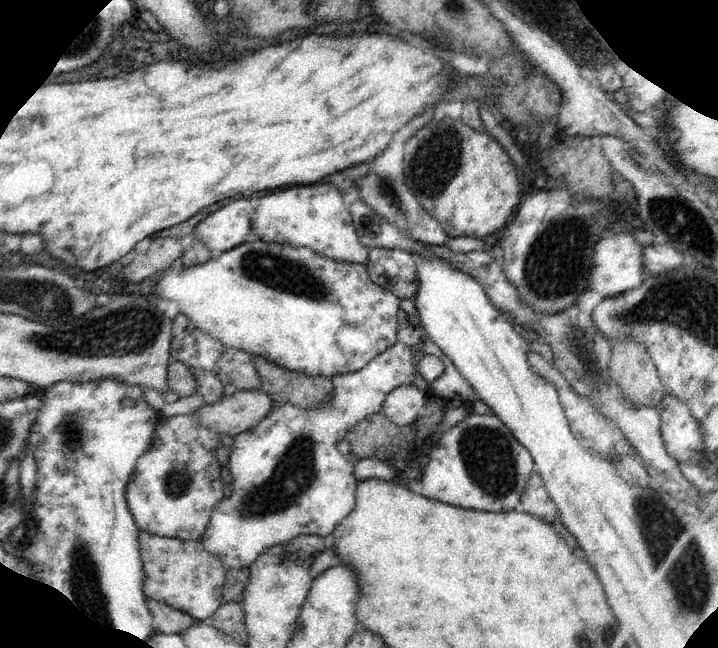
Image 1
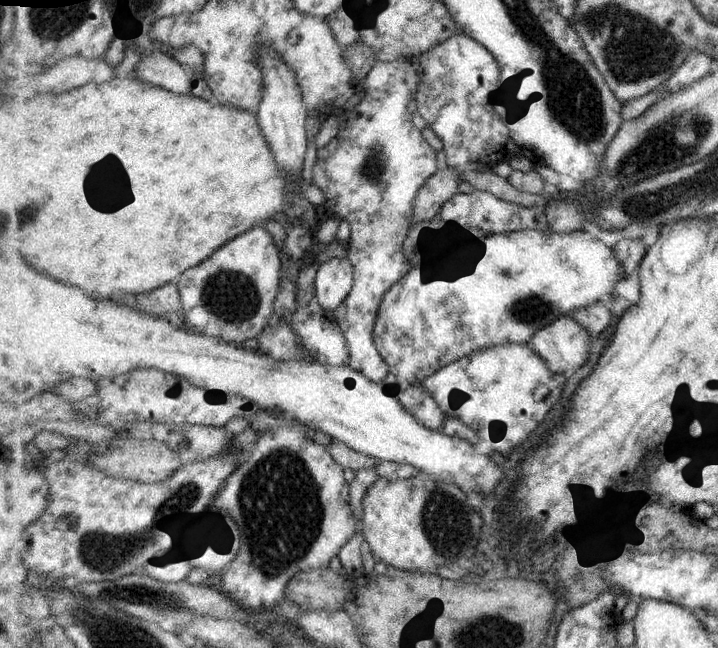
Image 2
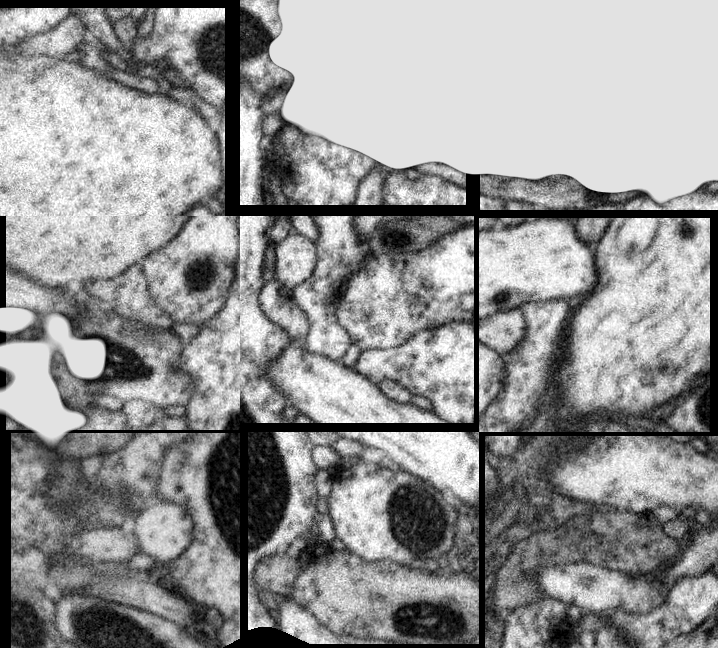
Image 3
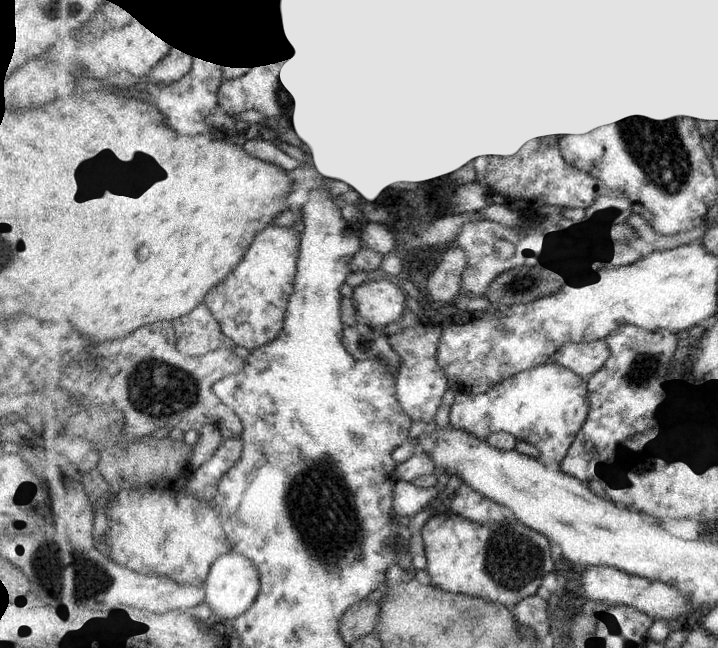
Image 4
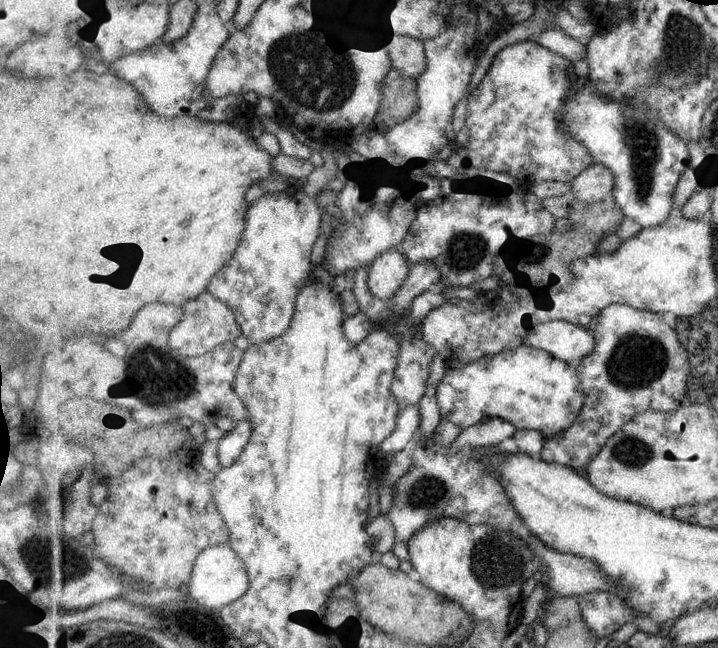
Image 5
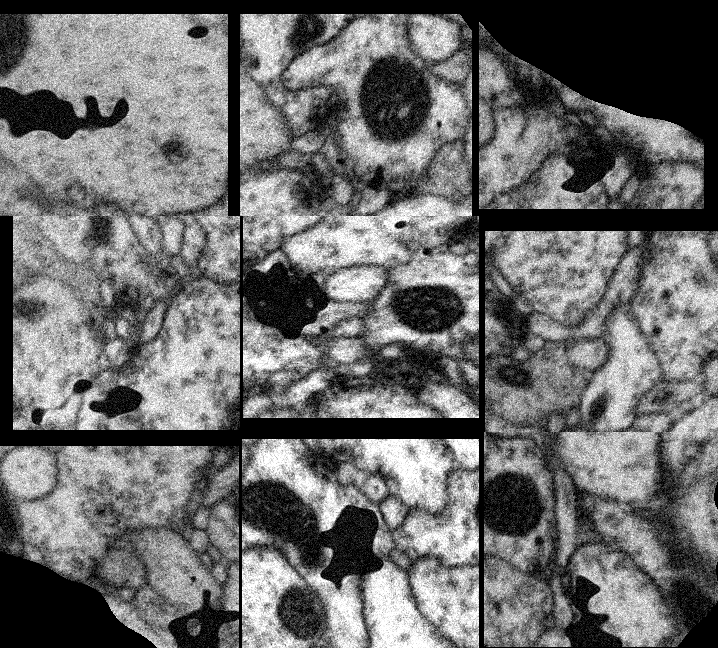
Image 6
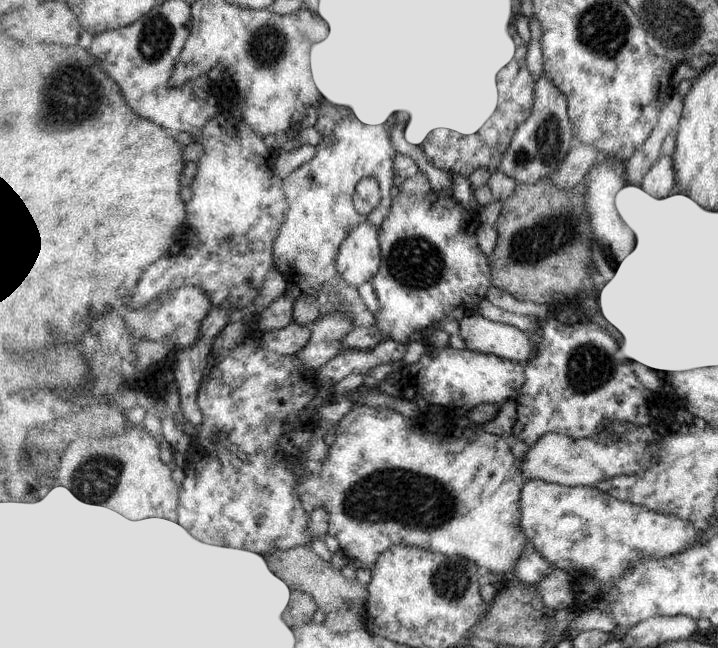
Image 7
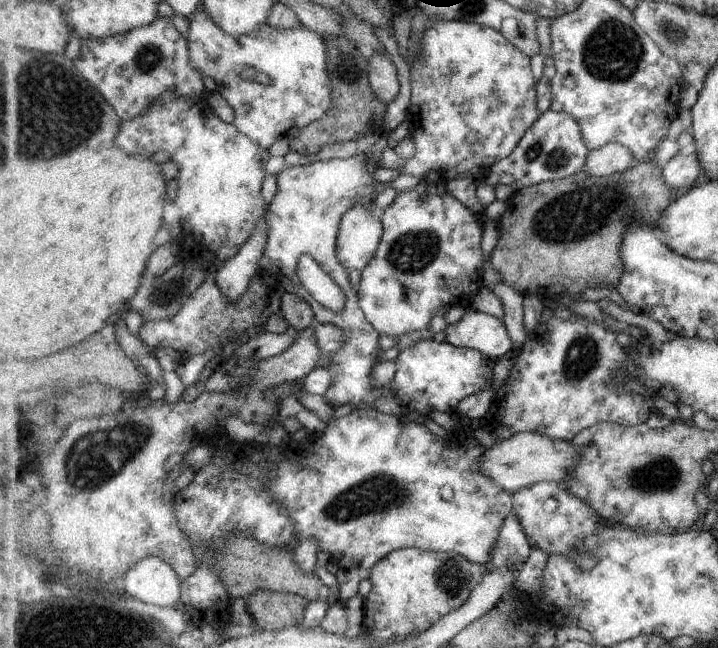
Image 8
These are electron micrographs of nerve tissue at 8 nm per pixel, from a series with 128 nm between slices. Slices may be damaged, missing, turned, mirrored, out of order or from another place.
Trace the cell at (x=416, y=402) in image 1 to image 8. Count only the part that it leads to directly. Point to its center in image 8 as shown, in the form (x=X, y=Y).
(x=361, y=232)

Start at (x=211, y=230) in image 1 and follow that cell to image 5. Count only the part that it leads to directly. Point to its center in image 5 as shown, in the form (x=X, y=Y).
(x=573, y=343)

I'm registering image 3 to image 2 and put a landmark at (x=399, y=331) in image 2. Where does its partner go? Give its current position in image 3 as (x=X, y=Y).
(x=360, y=312)

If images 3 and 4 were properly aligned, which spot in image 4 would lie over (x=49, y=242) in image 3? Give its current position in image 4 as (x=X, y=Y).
(x=127, y=291)

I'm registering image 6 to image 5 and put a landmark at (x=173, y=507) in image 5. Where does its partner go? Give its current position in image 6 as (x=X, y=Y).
(x=48, y=367)

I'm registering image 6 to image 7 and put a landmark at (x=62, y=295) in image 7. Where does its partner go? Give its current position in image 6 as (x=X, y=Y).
(x=95, y=178)

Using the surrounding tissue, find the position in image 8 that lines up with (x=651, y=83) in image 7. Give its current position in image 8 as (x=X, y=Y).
(x=663, y=101)

